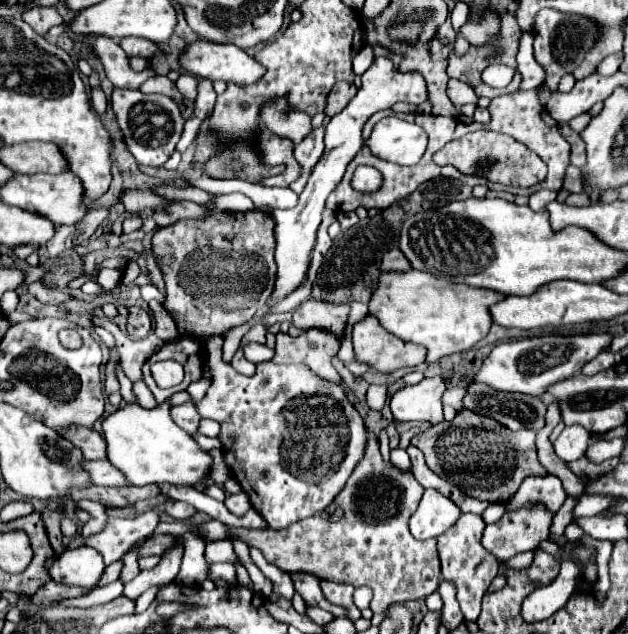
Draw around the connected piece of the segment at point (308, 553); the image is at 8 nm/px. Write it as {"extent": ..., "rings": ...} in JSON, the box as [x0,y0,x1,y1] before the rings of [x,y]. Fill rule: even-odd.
{"extent":[203,435,439,613],"rings":[[[369,435],[367,451],[363,461],[355,467],[353,475],[345,483],[343,491],[337,495],[337,499],[329,505],[329,509],[307,517],[305,521],[297,521],[289,525],[289,529],[229,529],[221,521],[209,521],[203,525],[203,535],[207,541],[215,539],[227,539],[229,535],[235,535],[237,539],[257,547],[263,551],[265,559],[279,569],[287,573],[313,573],[319,579],[331,579],[331,581],[345,581],[353,587],[367,585],[375,591],[375,597],[371,601],[373,613],[385,611],[393,603],[405,603],[409,599],[421,599],[431,595],[439,585],[439,557],[437,557],[437,541],[417,541],[409,533],[409,517],[415,513],[419,501],[423,495],[423,487],[415,481],[413,475],[403,475],[397,471],[391,463],[385,463],[379,453],[379,441],[375,435]],[[335,505],[341,505],[345,509],[345,515],[337,523],[329,523],[329,511],[335,509]]]}

